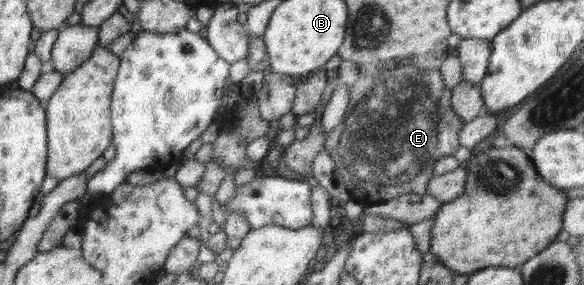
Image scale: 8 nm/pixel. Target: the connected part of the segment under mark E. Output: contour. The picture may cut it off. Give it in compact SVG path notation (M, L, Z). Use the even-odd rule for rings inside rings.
M344 62L340 66L338 80L331 86L325 86L324 98L313 112L315 120L309 127L309 133L302 140L295 140L283 148L282 159L290 170L312 176L315 156L328 151L351 198L365 208L403 194L423 195L433 177L436 161L454 155L460 146L459 136L465 122L453 111L451 89L445 86L439 70L412 72L410 66L402 66L376 76L360 76L360 70L354 68L354 62ZM340 85L349 88L351 102L342 122L326 135L321 127L322 113L328 98Z

